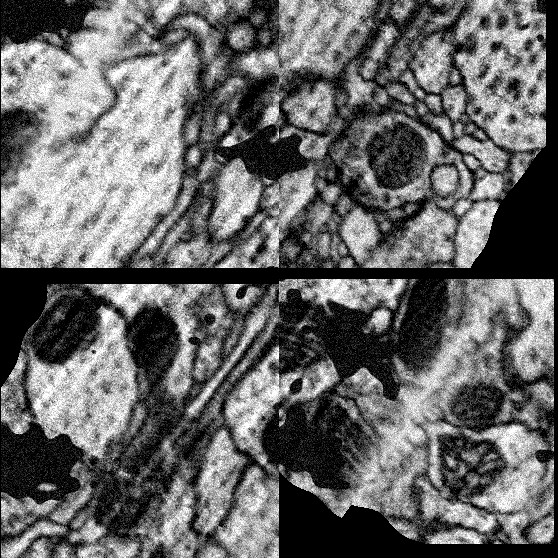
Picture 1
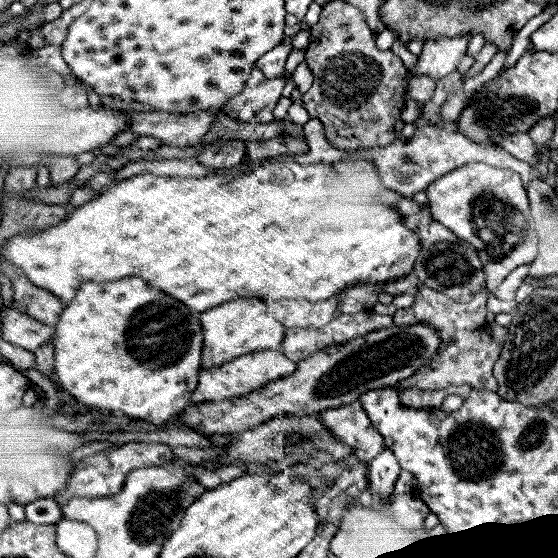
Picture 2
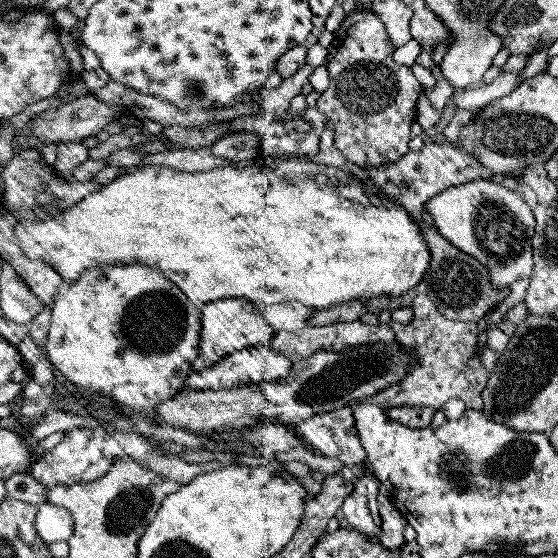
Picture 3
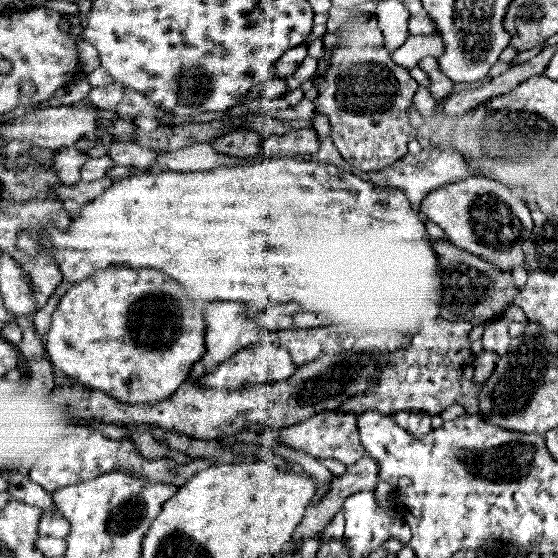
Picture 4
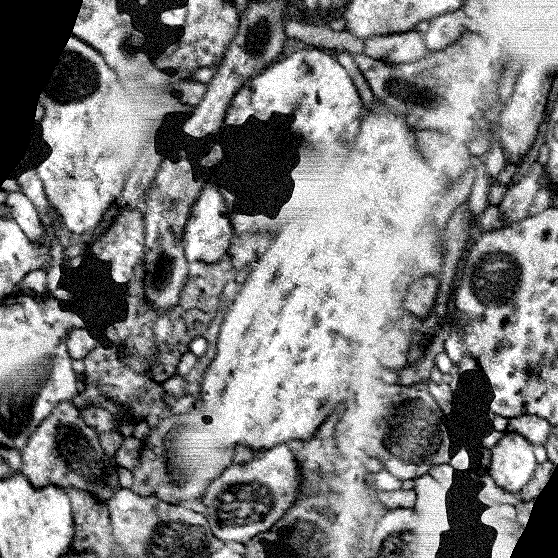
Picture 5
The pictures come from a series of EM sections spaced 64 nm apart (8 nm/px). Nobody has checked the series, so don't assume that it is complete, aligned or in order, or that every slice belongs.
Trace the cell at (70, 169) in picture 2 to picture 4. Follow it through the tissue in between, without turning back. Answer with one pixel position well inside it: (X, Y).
(69, 161)

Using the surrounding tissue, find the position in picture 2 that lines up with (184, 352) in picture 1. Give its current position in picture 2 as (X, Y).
(151, 478)

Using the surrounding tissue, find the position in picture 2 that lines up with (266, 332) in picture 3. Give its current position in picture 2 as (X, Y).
(271, 333)

